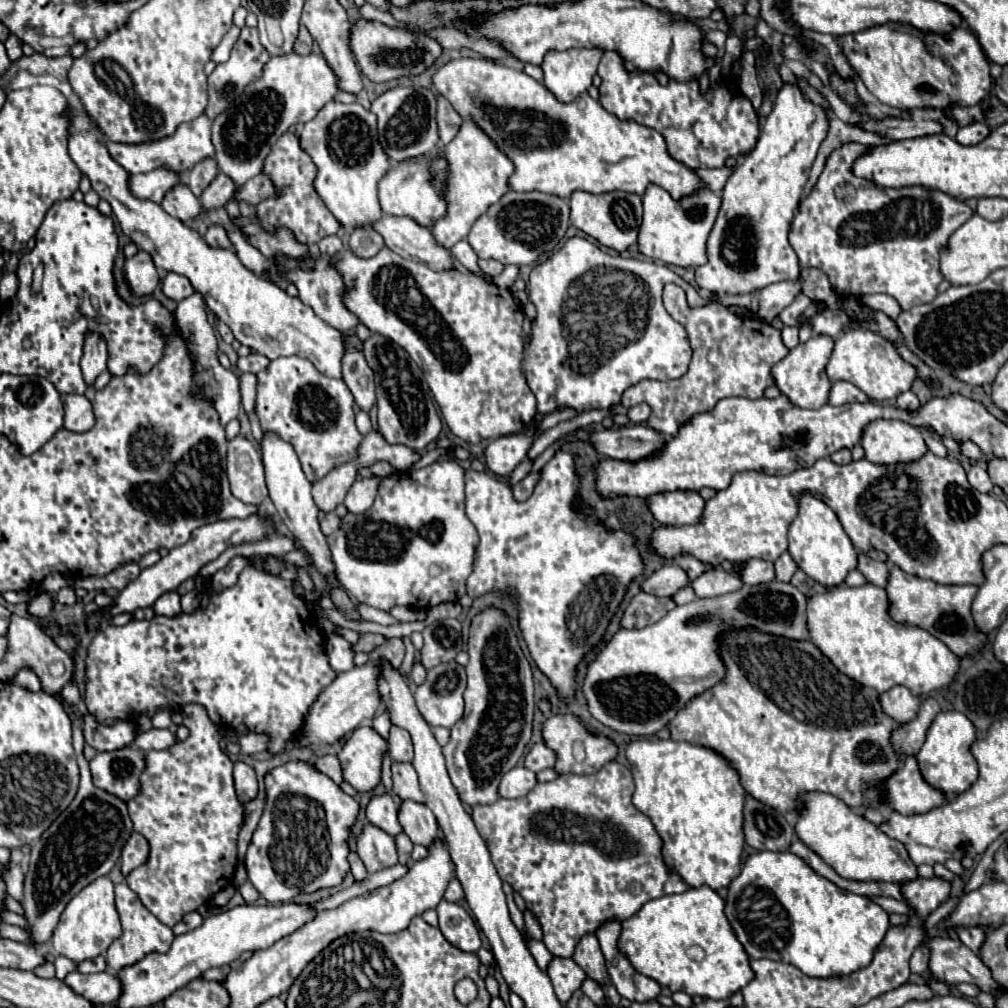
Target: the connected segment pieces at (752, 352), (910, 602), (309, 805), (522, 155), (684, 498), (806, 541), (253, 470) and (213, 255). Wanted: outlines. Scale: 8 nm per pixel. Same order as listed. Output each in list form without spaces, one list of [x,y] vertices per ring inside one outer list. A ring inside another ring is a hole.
[[[684,291],[670,293],[664,297],[664,305],[668,313],[684,325],[690,345],[692,345],[692,361],[688,371],[674,381],[638,381],[630,385],[622,393],[622,405],[630,407],[628,399],[634,399],[636,403],[646,401],[652,407],[650,415],[650,427],[658,433],[664,433],[666,437],[674,435],[678,427],[688,421],[694,413],[710,411],[720,399],[724,397],[762,397],[764,389],[770,387],[774,381],[770,377],[770,369],[774,363],[778,363],[788,349],[782,343],[780,331],[770,327],[768,323],[760,319],[750,317],[738,317],[730,313],[720,303],[710,303],[706,307],[690,307],[686,303]]]
[[[894,565],[890,567],[888,583],[884,589],[888,595],[888,613],[896,623],[914,625],[930,631],[958,657],[972,655],[984,645],[986,635],[976,631],[976,625],[970,617],[970,605],[974,595],[978,593],[976,585],[938,585],[934,581],[908,575]]]
[[[290,761],[290,763],[286,763],[286,765],[282,765],[282,767],[276,767],[274,771],[270,771],[270,773],[266,775],[266,797],[268,797],[268,801],[266,801],[264,815],[262,815],[262,819],[260,819],[256,831],[254,831],[254,837],[252,837],[250,845],[248,845],[248,851],[246,851],[246,855],[244,855],[244,863],[246,863],[246,869],[248,869],[248,879],[250,879],[250,883],[256,887],[256,891],[258,891],[268,903],[288,903],[288,901],[292,901],[300,891],[302,891],[302,893],[312,893],[312,891],[316,891],[316,889],[334,887],[334,885],[342,883],[342,879],[346,877],[346,873],[348,873],[348,869],[350,869],[350,863],[348,863],[348,859],[346,859],[346,855],[348,855],[348,835],[350,835],[350,829],[352,829],[352,825],[354,825],[354,821],[356,821],[356,815],[358,815],[358,803],[356,803],[350,795],[342,793],[340,787],[338,787],[332,779],[328,779],[328,777],[322,775],[322,773],[318,773],[310,763],[304,763],[304,761]]]
[[[486,59],[450,61],[436,71],[434,87],[452,103],[462,119],[474,121],[490,137],[490,141],[514,163],[514,173],[508,179],[508,185],[514,191],[542,191],[564,199],[570,197],[574,189],[582,189],[588,193],[628,191],[642,195],[648,183],[656,183],[666,189],[674,199],[678,199],[702,187],[702,181],[690,167],[674,161],[666,153],[664,137],[658,131],[638,125],[636,121],[620,121],[612,113],[604,111],[602,105],[594,101],[588,93],[578,95],[570,103],[560,103],[542,83],[534,81],[526,73]]]
[[[664,491],[646,497],[644,503],[662,525],[698,523],[704,509],[704,499],[696,491]]]
[[[802,491],[798,497],[798,515],[790,523],[788,543],[790,543],[788,551],[794,557],[796,565],[824,587],[844,583],[846,575],[858,565],[858,551],[854,549],[850,537],[842,529],[836,513],[822,499],[814,497],[810,491]]]
[[[234,437],[228,443],[226,473],[230,479],[230,489],[240,501],[260,505],[268,497],[262,457],[252,441],[244,437]]]
[[[68,105],[66,115],[70,119],[68,153],[72,161],[90,179],[92,189],[100,195],[100,199],[110,203],[122,233],[128,235],[138,249],[150,253],[156,267],[188,277],[192,287],[204,297],[206,307],[210,307],[210,311],[214,311],[216,317],[232,329],[234,337],[242,345],[266,355],[268,359],[282,355],[304,357],[322,375],[342,379],[342,357],[346,347],[338,329],[318,321],[318,315],[308,305],[304,305],[298,297],[290,297],[274,281],[246,269],[234,249],[210,247],[198,231],[168,215],[158,203],[132,195],[128,187],[128,171],[110,157],[106,139],[92,117],[76,111],[72,105]],[[266,335],[270,341],[264,341]]]

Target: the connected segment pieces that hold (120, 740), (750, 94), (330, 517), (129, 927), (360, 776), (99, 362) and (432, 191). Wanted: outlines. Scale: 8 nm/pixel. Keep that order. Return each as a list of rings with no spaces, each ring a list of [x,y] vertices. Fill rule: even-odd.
[[[84,713],[82,729],[86,743],[96,751],[114,751],[132,745],[136,733],[132,721],[114,721],[112,725],[104,725],[90,713]]]
[[[745,51],[742,59],[739,88],[757,111],[763,101],[763,91],[757,78],[755,55],[751,51]]]
[[[332,511],[332,513],[326,513],[326,517],[320,521],[320,525],[322,525],[322,533],[324,535],[330,535],[330,533],[334,533],[336,529],[338,529],[338,525],[340,525],[340,517]]]
[[[118,883],[116,885],[116,907],[118,907],[118,913],[120,913],[120,921],[122,921],[122,937],[116,939],[110,947],[108,947],[108,955],[106,955],[106,961],[108,961],[108,967],[112,971],[118,971],[126,965],[132,965],[136,961],[140,961],[144,955],[148,953],[166,953],[170,949],[170,943],[174,939],[174,933],[168,925],[160,923],[144,905],[142,901],[138,899],[138,895],[126,885],[126,883]]]
[[[358,727],[338,753],[342,777],[356,791],[372,791],[380,783],[382,753],[388,749],[386,741],[374,733],[372,727]]]
[[[96,333],[86,337],[86,345],[84,345],[84,355],[82,355],[82,375],[86,385],[94,385],[96,377],[106,371],[106,361],[108,361],[108,349],[106,349],[106,341],[102,341],[102,337],[98,337]]]
[[[418,157],[414,161],[394,163],[390,171],[378,183],[378,199],[382,213],[386,215],[406,215],[414,217],[424,227],[430,227],[442,213],[446,213],[446,201],[442,201],[442,179],[446,171],[446,161],[442,157]]]

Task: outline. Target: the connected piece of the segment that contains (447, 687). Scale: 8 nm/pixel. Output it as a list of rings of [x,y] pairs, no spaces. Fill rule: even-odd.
[[[448,661],[428,671],[426,681],[414,689],[414,701],[428,725],[450,729],[462,717],[464,689],[464,667]]]

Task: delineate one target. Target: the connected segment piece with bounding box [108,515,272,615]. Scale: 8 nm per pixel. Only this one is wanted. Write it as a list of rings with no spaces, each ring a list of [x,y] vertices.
[[[248,517],[248,519],[226,519],[226,521],[216,521],[216,523],[208,523],[198,527],[192,537],[188,539],[188,543],[172,549],[166,557],[162,557],[154,567],[142,569],[140,577],[132,583],[128,583],[126,589],[120,591],[120,595],[114,599],[114,607],[108,609],[108,615],[118,615],[118,613],[132,613],[140,607],[152,607],[154,601],[168,593],[168,591],[176,591],[176,587],[186,581],[188,577],[196,577],[196,573],[200,571],[202,565],[206,565],[208,561],[214,561],[224,549],[232,547],[232,545],[240,545],[246,541],[258,541],[264,539],[266,535],[272,535],[272,527],[266,525],[260,517]]]

